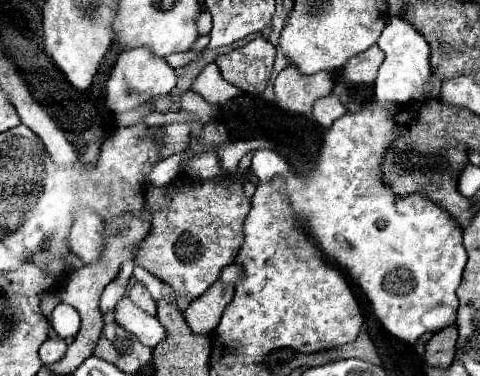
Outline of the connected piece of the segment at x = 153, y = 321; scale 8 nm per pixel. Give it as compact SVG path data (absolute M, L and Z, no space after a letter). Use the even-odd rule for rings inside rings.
M123 295L119 299L119 303L115 307L115 319L129 333L137 335L137 339L147 347L155 347L165 337L165 329L161 327L159 319L145 315L145 311L141 311L137 305L133 305L127 295Z

